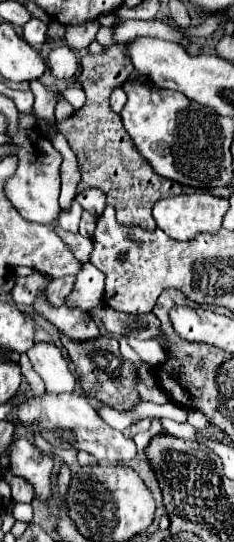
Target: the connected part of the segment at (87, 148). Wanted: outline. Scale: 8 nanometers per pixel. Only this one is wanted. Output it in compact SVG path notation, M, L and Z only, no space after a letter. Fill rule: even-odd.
M121 44L107 46L105 52L99 56L83 54L79 64L81 64L81 70L77 74L77 84L81 84L81 88L85 90L87 102L83 108L75 110L69 118L57 124L59 132L67 138L71 150L79 160L81 182L77 186L77 192L83 190L85 186L101 188L107 194L107 204L115 206L119 224L155 230L155 220L151 216L153 204L161 198L187 192L187 186L161 178L159 174L153 172L151 164L135 150L135 144L125 132L119 114L115 114L109 106L111 90L117 84L123 84L135 68L131 66L131 60L127 58L127 54L123 54Z

